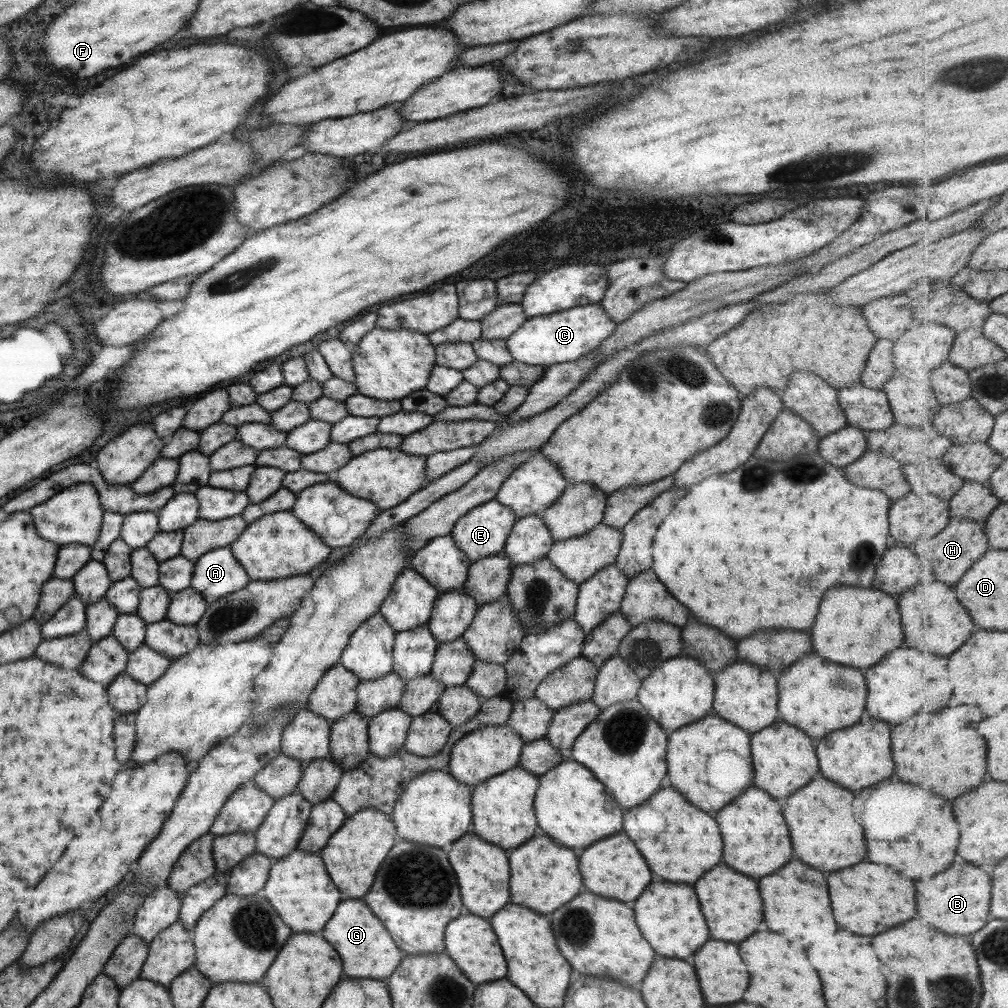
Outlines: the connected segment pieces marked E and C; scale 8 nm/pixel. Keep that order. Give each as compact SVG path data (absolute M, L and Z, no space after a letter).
M491 499L483 504L475 505L475 508L468 510L467 514L460 516L459 520L454 522L449 535L453 537L457 548L465 553L471 563L489 556L503 556L505 540L516 519L511 509L499 504L499 501Z
M599 302L567 308L567 310L533 316L515 329L506 339L507 350L515 362L521 362L526 366L541 366L545 369L573 362L579 356L591 352L601 345L601 341L609 337L615 331L615 322L609 318L609 314L601 308Z

